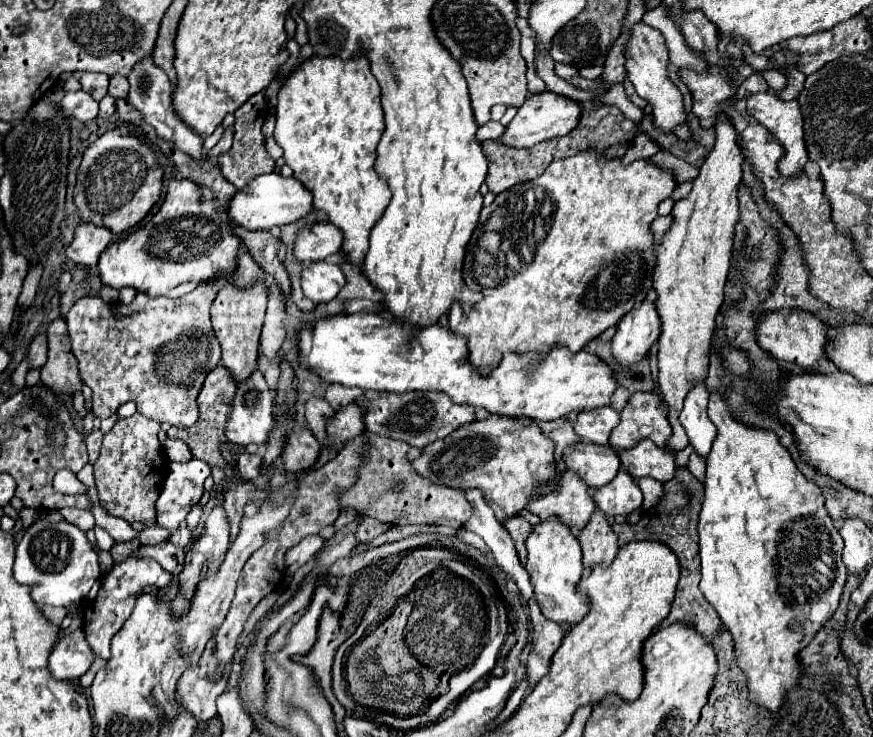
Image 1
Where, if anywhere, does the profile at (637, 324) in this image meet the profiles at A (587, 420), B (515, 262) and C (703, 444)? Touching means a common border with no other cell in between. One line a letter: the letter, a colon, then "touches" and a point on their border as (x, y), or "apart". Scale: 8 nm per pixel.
A: apart
B: touches (630, 310)
C: apart

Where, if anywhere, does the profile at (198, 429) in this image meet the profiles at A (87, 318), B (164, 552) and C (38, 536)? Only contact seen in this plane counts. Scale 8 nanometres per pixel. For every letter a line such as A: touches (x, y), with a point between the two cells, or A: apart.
A: touches (196, 401)
B: apart
C: apart

